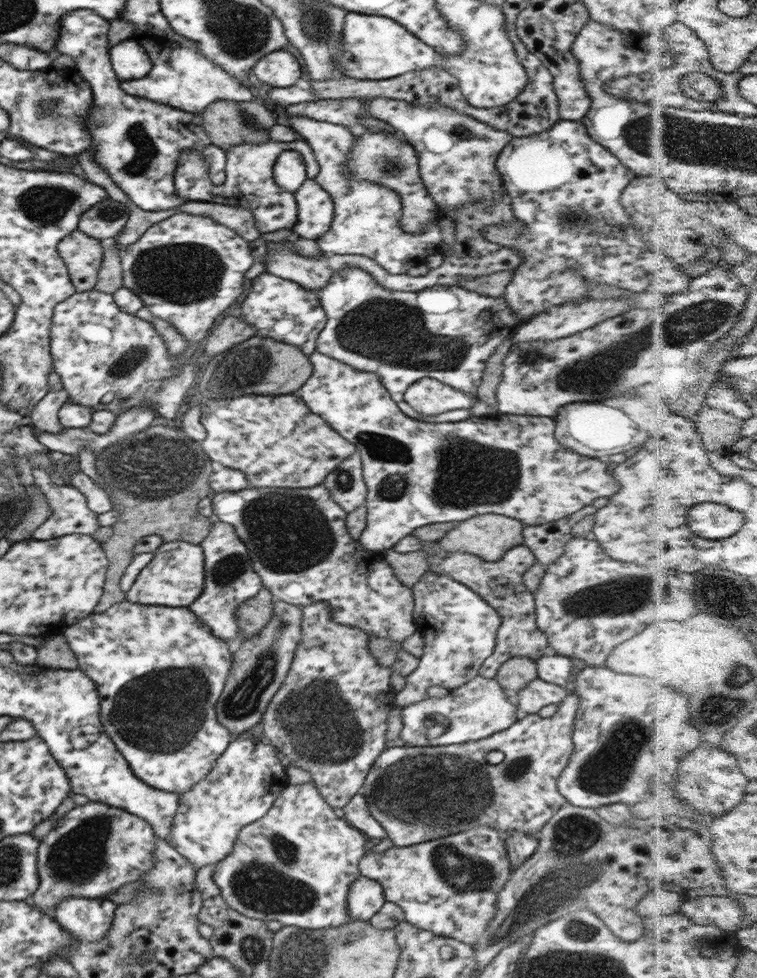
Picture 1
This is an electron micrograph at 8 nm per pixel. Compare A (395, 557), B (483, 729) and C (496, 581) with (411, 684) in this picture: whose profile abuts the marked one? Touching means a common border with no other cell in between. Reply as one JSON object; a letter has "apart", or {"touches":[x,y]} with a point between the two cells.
{"A":{"touches":[417,579]},"B":{"touches":[463,683]},"C":{"touches":[480,599]}}

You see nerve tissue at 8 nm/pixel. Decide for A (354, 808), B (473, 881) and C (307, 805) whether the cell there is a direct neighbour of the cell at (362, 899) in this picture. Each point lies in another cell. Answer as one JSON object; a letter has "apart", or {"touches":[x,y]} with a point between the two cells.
{"A":"apart","B":{"touches":[374,882]},"C":{"touches":[345,897]}}

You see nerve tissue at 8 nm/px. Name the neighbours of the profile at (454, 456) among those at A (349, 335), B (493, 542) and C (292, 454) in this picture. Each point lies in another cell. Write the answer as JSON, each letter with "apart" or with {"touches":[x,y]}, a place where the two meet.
{"A":{"touches":[387,391]},"B":{"touches":[492,513]},"C":{"touches":[325,422]}}

